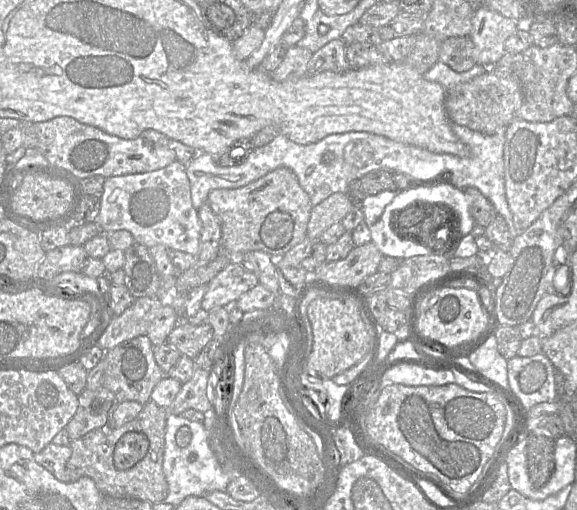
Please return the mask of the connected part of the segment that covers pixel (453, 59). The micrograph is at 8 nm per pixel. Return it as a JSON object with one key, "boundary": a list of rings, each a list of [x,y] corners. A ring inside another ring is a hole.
{"boundary":[[[469,36],[449,37],[442,41],[439,60],[459,73],[470,70],[476,64],[471,38]]]}

